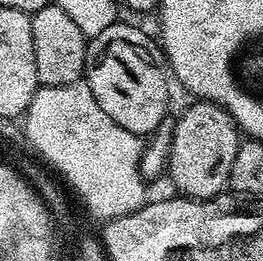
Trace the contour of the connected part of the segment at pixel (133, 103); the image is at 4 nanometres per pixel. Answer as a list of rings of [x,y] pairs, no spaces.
[[[117,21],[110,25],[110,29],[102,29],[102,33],[98,33],[92,39],[88,40],[88,48],[86,49],[86,61],[84,62],[83,82],[88,84],[90,93],[94,93],[94,101],[98,101],[98,105],[102,105],[102,109],[113,121],[118,121],[118,125],[122,125],[122,129],[130,129],[130,133],[141,137],[147,137],[158,129],[158,125],[165,122],[168,116],[168,79],[170,83],[170,68],[168,60],[164,57],[164,48],[160,46],[155,38],[152,39],[140,27],[131,27],[128,23]]]

